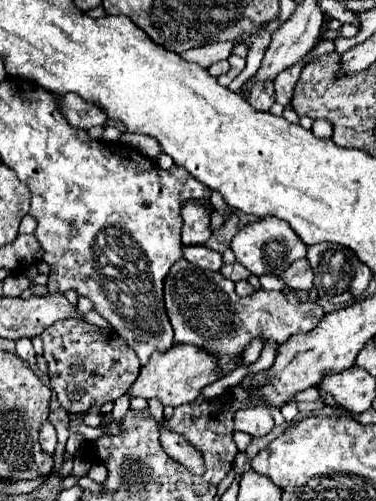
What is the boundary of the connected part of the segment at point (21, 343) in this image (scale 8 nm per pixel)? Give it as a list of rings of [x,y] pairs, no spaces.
[[[19,338],[17,340],[17,356],[21,360],[25,360],[27,364],[35,366],[35,350],[33,350],[33,344],[29,338]]]

